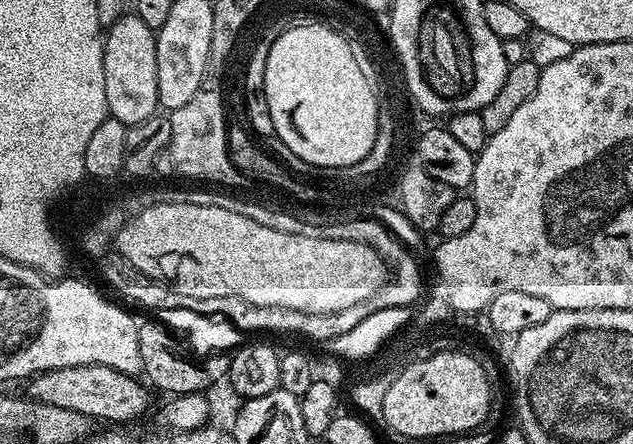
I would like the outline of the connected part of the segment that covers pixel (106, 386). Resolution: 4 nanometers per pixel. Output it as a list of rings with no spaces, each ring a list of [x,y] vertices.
[[[108,365],[53,367],[50,371],[39,371],[30,376],[25,384],[25,394],[36,403],[84,413],[91,421],[107,419],[110,425],[126,425],[122,423],[140,418],[150,407],[151,392],[145,382],[138,381],[135,376],[120,373]]]

